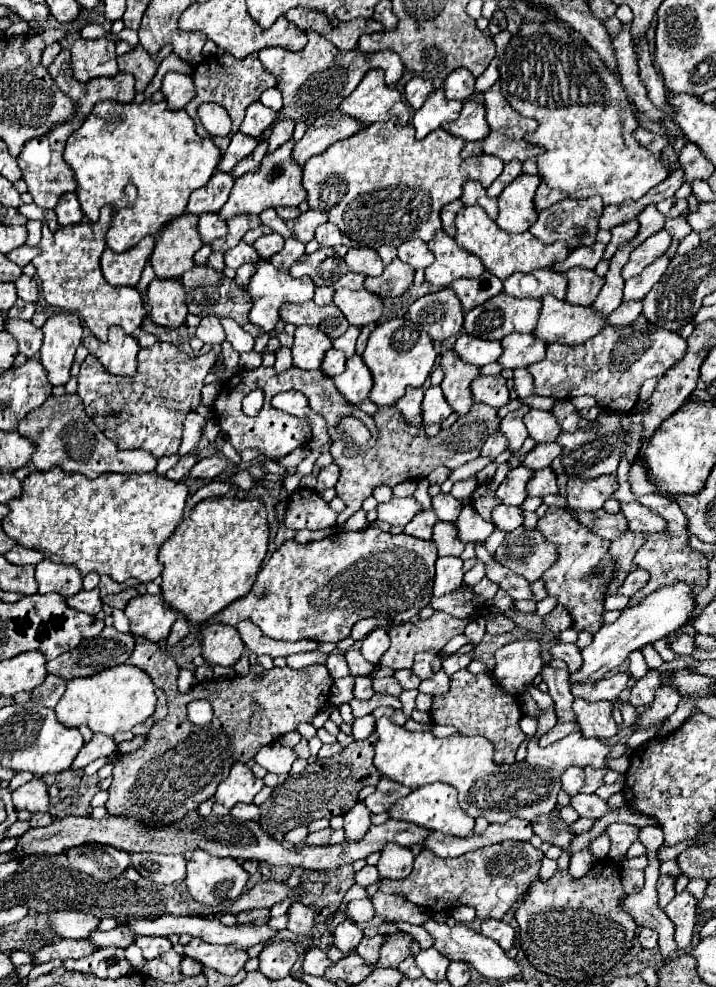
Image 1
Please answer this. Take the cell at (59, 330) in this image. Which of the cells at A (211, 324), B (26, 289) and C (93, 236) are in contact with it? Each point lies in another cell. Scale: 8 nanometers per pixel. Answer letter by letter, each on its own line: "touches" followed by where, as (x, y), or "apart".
A: apart
B: apart
C: touches (76, 314)

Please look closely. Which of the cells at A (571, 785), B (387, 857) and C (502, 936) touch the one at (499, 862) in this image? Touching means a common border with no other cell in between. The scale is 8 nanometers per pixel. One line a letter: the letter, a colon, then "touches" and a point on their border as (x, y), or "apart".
A: apart
B: touches (402, 877)
C: touches (493, 918)

